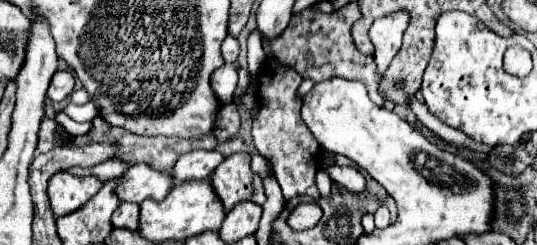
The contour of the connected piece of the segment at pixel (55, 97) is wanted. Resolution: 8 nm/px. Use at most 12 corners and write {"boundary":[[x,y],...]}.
{"boundary":[[57,71],[47,97],[61,103],[71,95],[75,77],[71,71]]}

